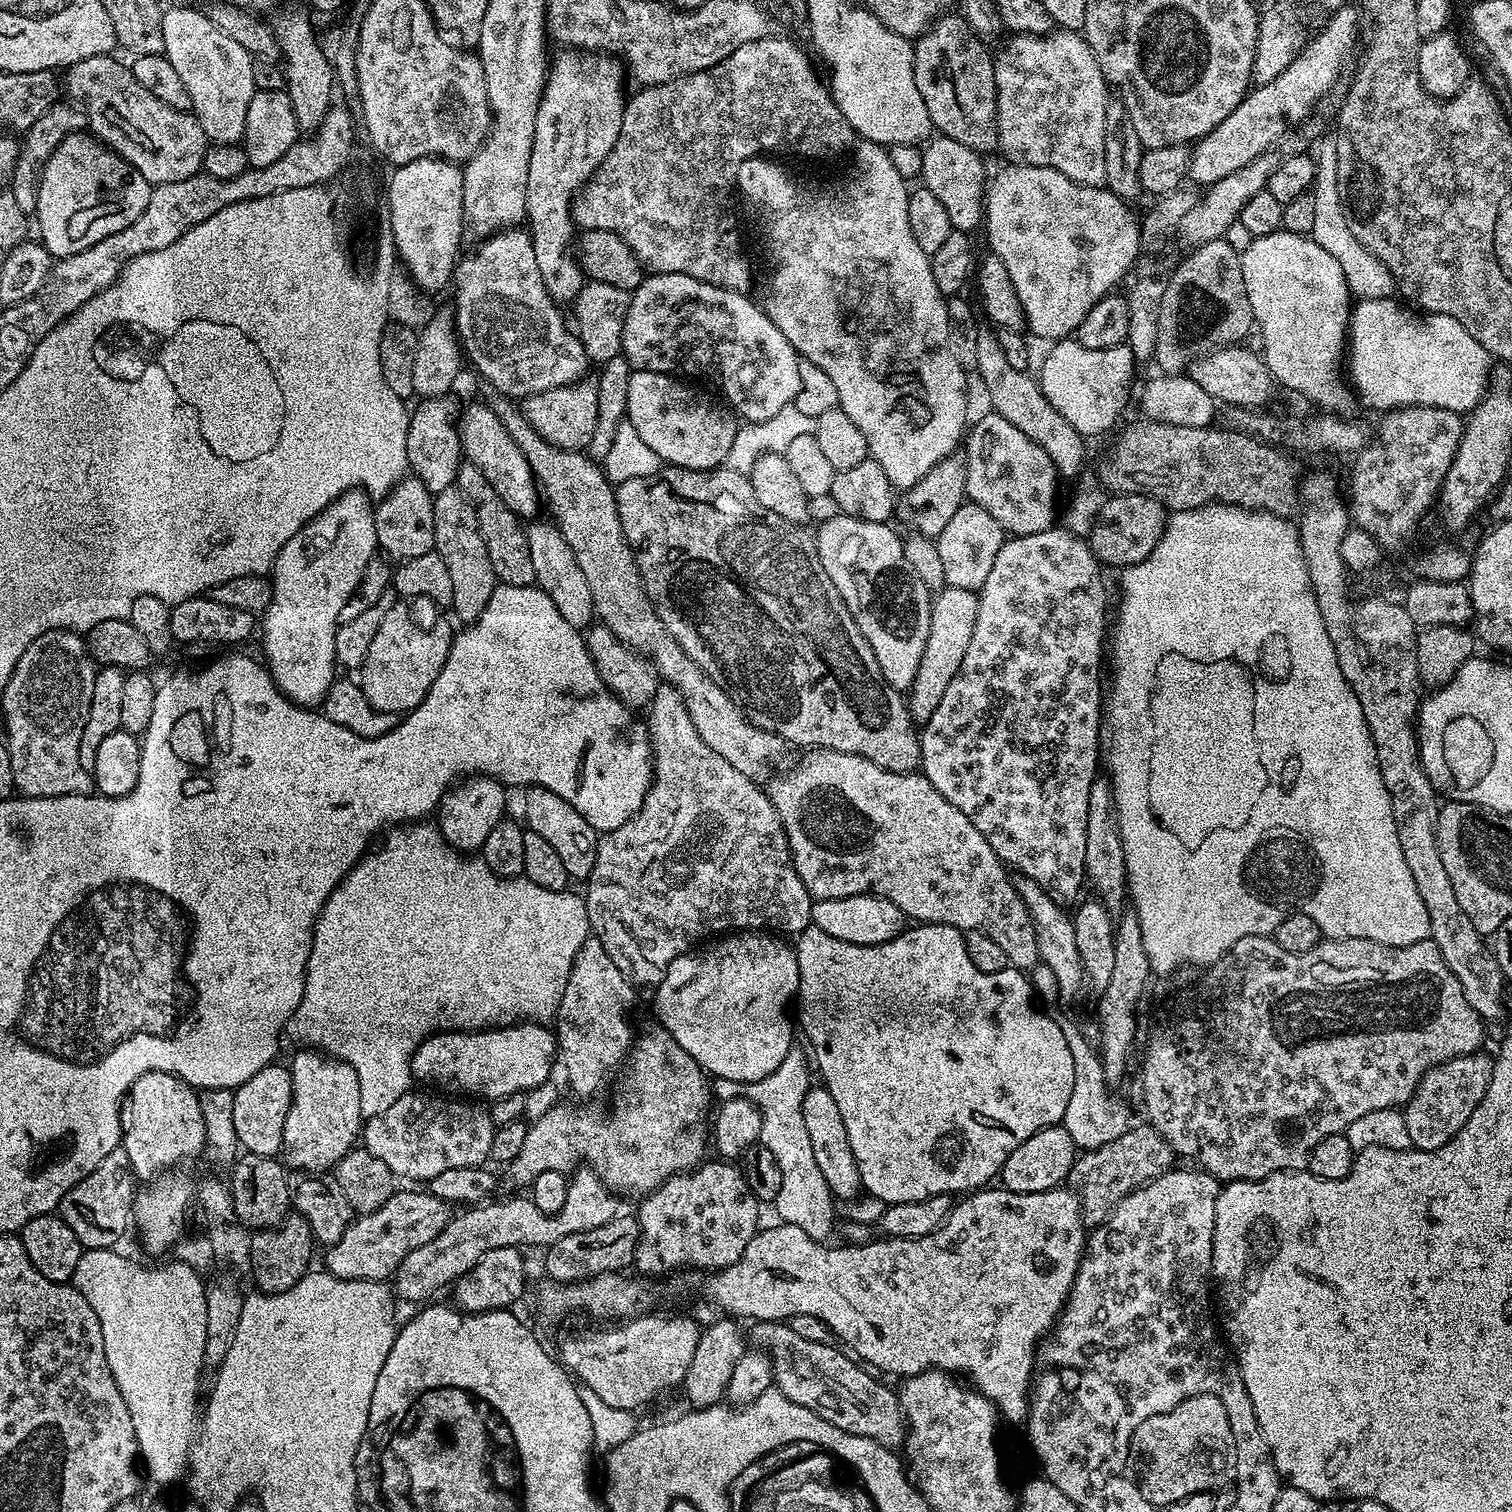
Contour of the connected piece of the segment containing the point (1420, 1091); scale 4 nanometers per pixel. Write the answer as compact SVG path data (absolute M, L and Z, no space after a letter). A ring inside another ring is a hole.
M1479 1051L1470 1056L1447 1060L1437 1068L1431 1068L1420 1079L1416 1093L1402 1108L1406 1118L1406 1130L1410 1133L1410 1142L1415 1151L1438 1150L1446 1146L1446 1142L1450 1142L1450 1138L1454 1138L1458 1130L1462 1130L1462 1126L1466 1126L1470 1114L1474 1114L1474 1106L1482 1102L1482 1094L1486 1094L1490 1086L1493 1057L1484 1055L1483 1051Z

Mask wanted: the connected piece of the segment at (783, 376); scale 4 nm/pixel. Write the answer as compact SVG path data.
M657 272L645 275L628 302L620 351L637 372L666 372L693 381L709 380L720 387L727 407L741 421L749 424L766 422L774 418L778 410L795 401L800 385L798 366L801 359L796 355L794 346L786 342L786 334L770 322L763 307L749 298L745 293L690 278L690 274Z

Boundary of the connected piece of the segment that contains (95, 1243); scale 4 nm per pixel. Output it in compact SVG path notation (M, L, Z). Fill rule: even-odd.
M123 1150L110 1153L89 1176L84 1176L60 1199L58 1214L78 1234L84 1248L116 1248L134 1220L138 1181Z

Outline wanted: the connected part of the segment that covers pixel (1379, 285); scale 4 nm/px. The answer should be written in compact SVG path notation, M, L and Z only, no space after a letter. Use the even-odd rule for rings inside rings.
M1328 130L1316 140L1316 182L1310 189L1310 194L1314 198L1314 230L1310 239L1318 242L1326 254L1331 254L1334 262L1342 266L1342 274L1346 274L1349 293L1357 301L1362 300L1386 300L1393 295L1394 285L1390 270L1354 234L1348 225L1348 214L1344 210L1344 203L1338 190L1338 136L1335 131Z

